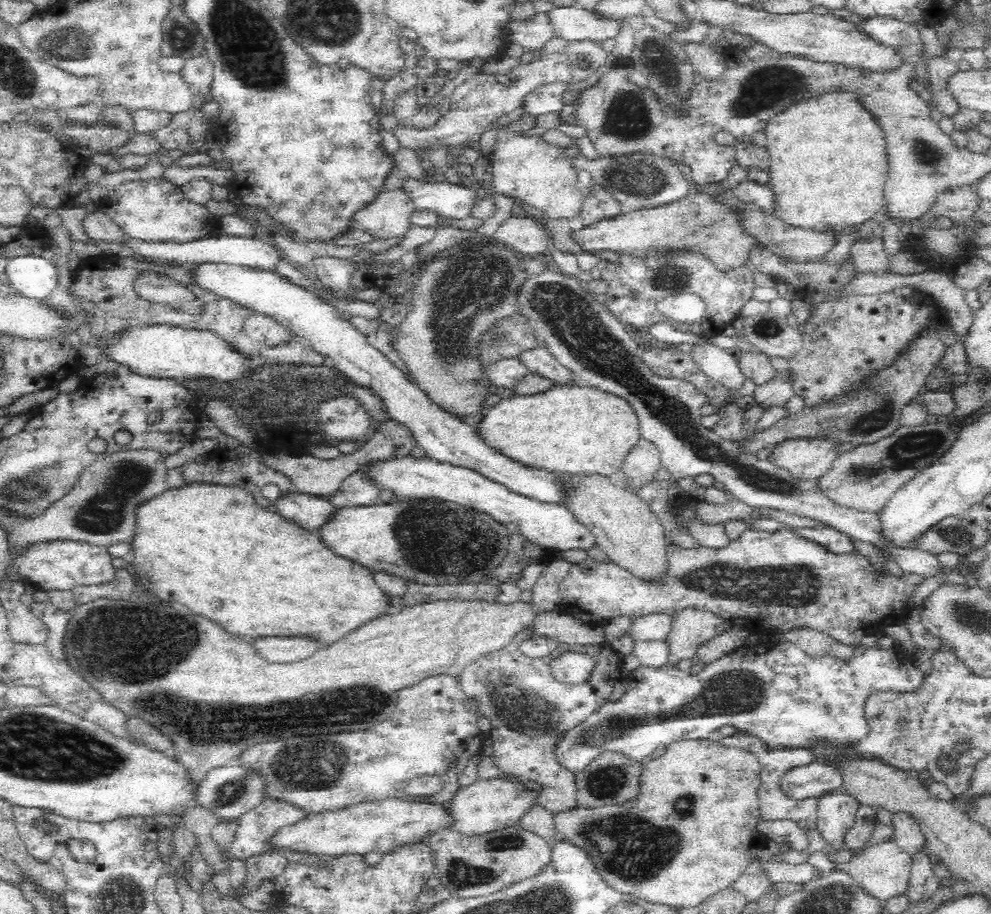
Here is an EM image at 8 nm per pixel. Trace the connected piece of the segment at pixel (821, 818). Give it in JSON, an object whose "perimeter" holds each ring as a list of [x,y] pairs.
{"perimeter":[[[846,792],[827,793],[817,806],[816,829],[826,841],[825,851],[846,848],[845,836],[853,827],[858,801]]]}

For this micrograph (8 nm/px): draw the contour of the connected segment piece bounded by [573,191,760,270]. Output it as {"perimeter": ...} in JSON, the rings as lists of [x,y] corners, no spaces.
{"perimeter":[[[691,192],[685,197],[678,199],[677,201],[659,206],[654,208],[645,208],[640,209],[631,213],[622,213],[619,217],[616,217],[612,220],[601,220],[600,222],[596,222],[592,226],[580,229],[579,231],[574,231],[575,239],[580,242],[580,246],[586,252],[597,254],[600,250],[607,249],[608,251],[614,251],[616,253],[626,253],[628,255],[634,255],[638,257],[644,257],[645,255],[652,255],[655,253],[666,253],[667,251],[682,251],[686,249],[686,251],[692,252],[700,252],[704,253],[704,255],[710,257],[710,260],[714,261],[714,265],[716,265],[721,270],[727,270],[730,268],[737,268],[738,266],[745,264],[749,260],[750,252],[752,252],[753,248],[760,244],[757,238],[754,238],[745,227],[745,220],[747,219],[747,214],[745,214],[745,210],[743,208],[739,208],[739,206],[734,206],[729,202],[729,200],[725,200],[725,198],[716,197],[708,194],[701,194],[699,192]]]}

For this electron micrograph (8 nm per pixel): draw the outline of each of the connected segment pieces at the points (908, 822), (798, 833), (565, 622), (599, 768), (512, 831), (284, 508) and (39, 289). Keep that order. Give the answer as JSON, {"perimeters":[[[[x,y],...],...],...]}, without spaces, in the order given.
{"perimeters":[[[[894,810],[891,812],[890,820],[894,841],[902,850],[912,854],[916,846],[925,840],[919,822],[911,815],[911,812],[905,810]]],[[[760,820],[757,828],[761,840],[787,843],[798,850],[804,850],[808,846],[806,830],[800,828],[793,820]]],[[[542,611],[533,627],[535,634],[556,639],[568,645],[596,646],[606,643],[604,626],[590,626],[582,621],[555,611]]],[[[604,751],[596,754],[580,772],[574,773],[577,804],[582,808],[596,808],[634,798],[643,768],[642,761],[632,760],[621,752]]],[[[519,824],[506,826],[482,836],[466,836],[444,828],[429,832],[427,843],[433,850],[436,876],[452,896],[488,896],[504,887],[537,876],[552,860],[553,842]]],[[[296,492],[280,497],[275,503],[278,514],[307,531],[320,531],[339,509],[328,498]]],[[[36,255],[10,258],[6,268],[7,282],[20,294],[45,299],[58,284],[58,270],[53,260]]]]}

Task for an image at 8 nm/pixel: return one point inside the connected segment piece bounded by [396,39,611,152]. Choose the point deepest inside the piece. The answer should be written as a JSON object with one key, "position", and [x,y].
{"position":[476,103]}

